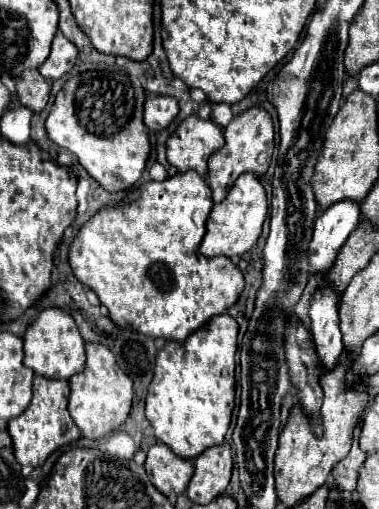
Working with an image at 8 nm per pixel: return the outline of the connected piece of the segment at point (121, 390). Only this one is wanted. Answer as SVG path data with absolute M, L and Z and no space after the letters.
M86 343L86 369L70 377L70 397L68 397L68 411L82 431L84 437L98 439L114 429L118 429L132 409L132 381L130 377L118 369L116 357L108 347L102 343Z

